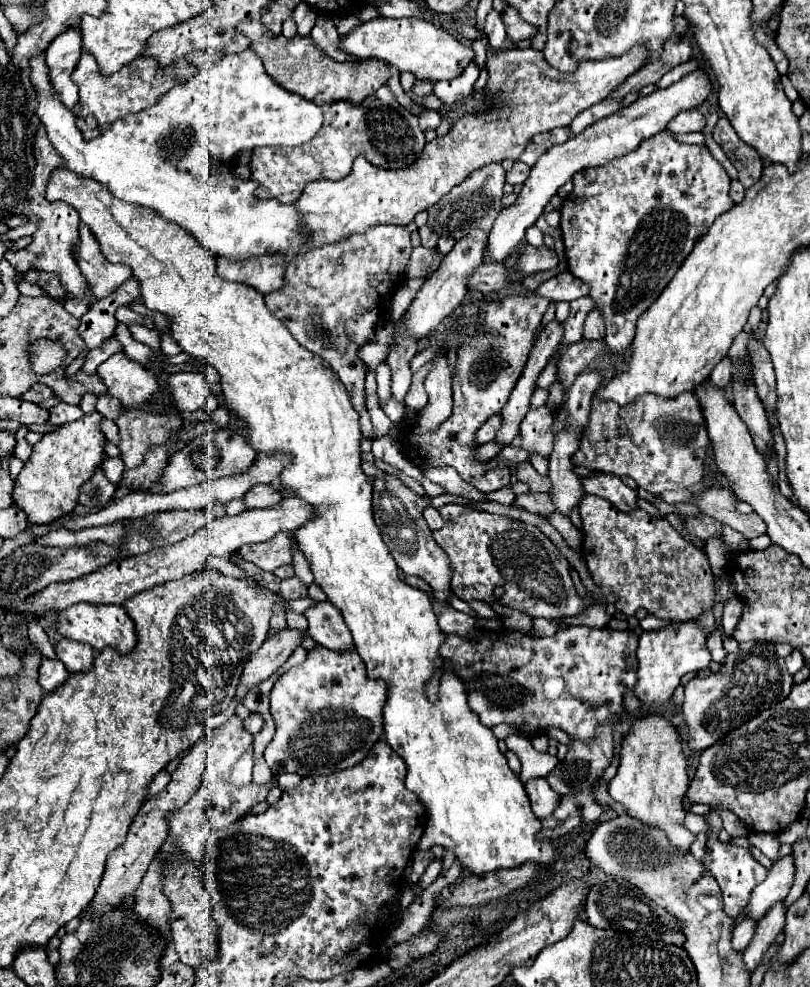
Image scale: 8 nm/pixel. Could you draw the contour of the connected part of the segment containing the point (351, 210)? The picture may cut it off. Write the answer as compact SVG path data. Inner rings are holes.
M634 47L622 57L604 59L604 61L584 61L576 73L562 75L554 67L550 67L542 53L536 49L508 49L490 53L486 66L490 77L487 81L487 93L493 97L492 107L484 115L464 115L456 121L456 125L450 129L450 133L442 139L434 139L426 143L422 155L406 169L378 169L372 163L368 163L364 157L358 157L354 161L352 173L346 179L340 181L312 181L302 191L300 199L296 201L296 209L300 215L300 223L306 229L306 243L300 247L296 255L308 253L312 249L340 243L342 239L348 239L350 235L358 235L362 231L368 231L376 225L408 225L414 221L414 215L420 211L426 211L434 203L438 203L454 185L462 183L472 171L478 167L486 167L490 163L500 163L504 159L518 161L530 139L538 133L552 131L556 127L566 127L572 123L572 119L582 113L584 109L596 105L598 101L606 99L612 89L616 89L626 77L636 73L644 67L646 51L642 47Z

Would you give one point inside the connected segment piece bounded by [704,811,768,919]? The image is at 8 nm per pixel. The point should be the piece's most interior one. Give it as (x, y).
(737, 872)

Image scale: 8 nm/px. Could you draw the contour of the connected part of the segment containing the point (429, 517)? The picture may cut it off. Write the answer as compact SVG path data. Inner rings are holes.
M424 509L424 519L431 531L438 530L444 526L444 521L438 513L438 509Z

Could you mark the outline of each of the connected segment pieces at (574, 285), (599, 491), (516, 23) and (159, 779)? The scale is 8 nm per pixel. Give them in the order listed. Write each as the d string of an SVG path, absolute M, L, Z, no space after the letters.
M564 271L548 281L544 281L540 287L534 289L538 297L546 297L550 301L574 301L578 297L584 297L588 293L588 287L582 285L580 279L576 279L570 271Z
M594 473L590 477L584 477L582 485L584 485L586 493L598 495L598 497L610 501L618 511L630 513L630 511L638 509L638 493L634 489L630 489L628 485L624 485L620 481L620 477L606 475L606 473Z
M508 7L502 13L502 21L504 21L507 37L514 43L524 39L534 39L534 35L538 33L538 27L526 23L518 15L518 11L514 11L514 7Z
M164 769L164 771L160 771L156 777L154 777L154 781L150 783L150 791L148 791L148 799L150 797L154 797L158 791L162 791L166 785L168 785L168 781L170 781L170 773Z

